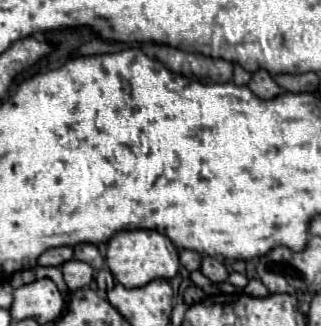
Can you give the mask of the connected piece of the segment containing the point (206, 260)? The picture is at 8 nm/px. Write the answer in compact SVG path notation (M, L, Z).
M203 256L199 270L211 282L225 282L227 280L227 268L225 268L225 264L221 260L213 258L213 256Z

